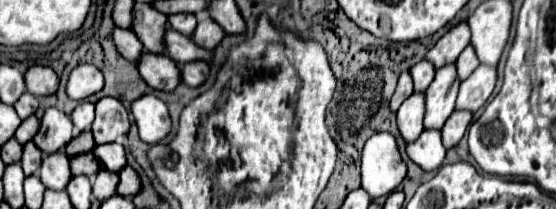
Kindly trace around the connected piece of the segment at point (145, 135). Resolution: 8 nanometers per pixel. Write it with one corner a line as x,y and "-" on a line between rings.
145,94
131,102
131,114
139,128
139,136
147,144
161,142
171,128
167,106
155,94

